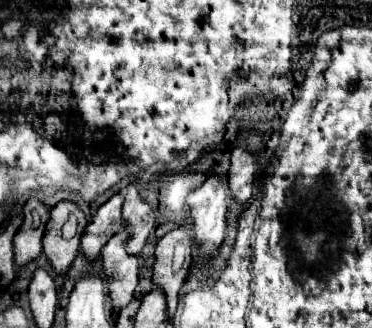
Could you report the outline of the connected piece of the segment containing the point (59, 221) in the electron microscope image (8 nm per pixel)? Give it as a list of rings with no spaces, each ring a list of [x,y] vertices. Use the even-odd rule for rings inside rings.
[[[60,202],[58,206],[54,206],[50,210],[50,220],[46,224],[46,232],[44,232],[44,254],[48,256],[50,266],[58,272],[58,274],[66,274],[72,260],[76,258],[78,250],[80,250],[80,232],[86,226],[86,218],[80,212],[80,208],[72,202]],[[70,214],[76,216],[78,220],[78,234],[72,240],[64,240],[60,230],[64,226],[64,222],[70,218]]]

